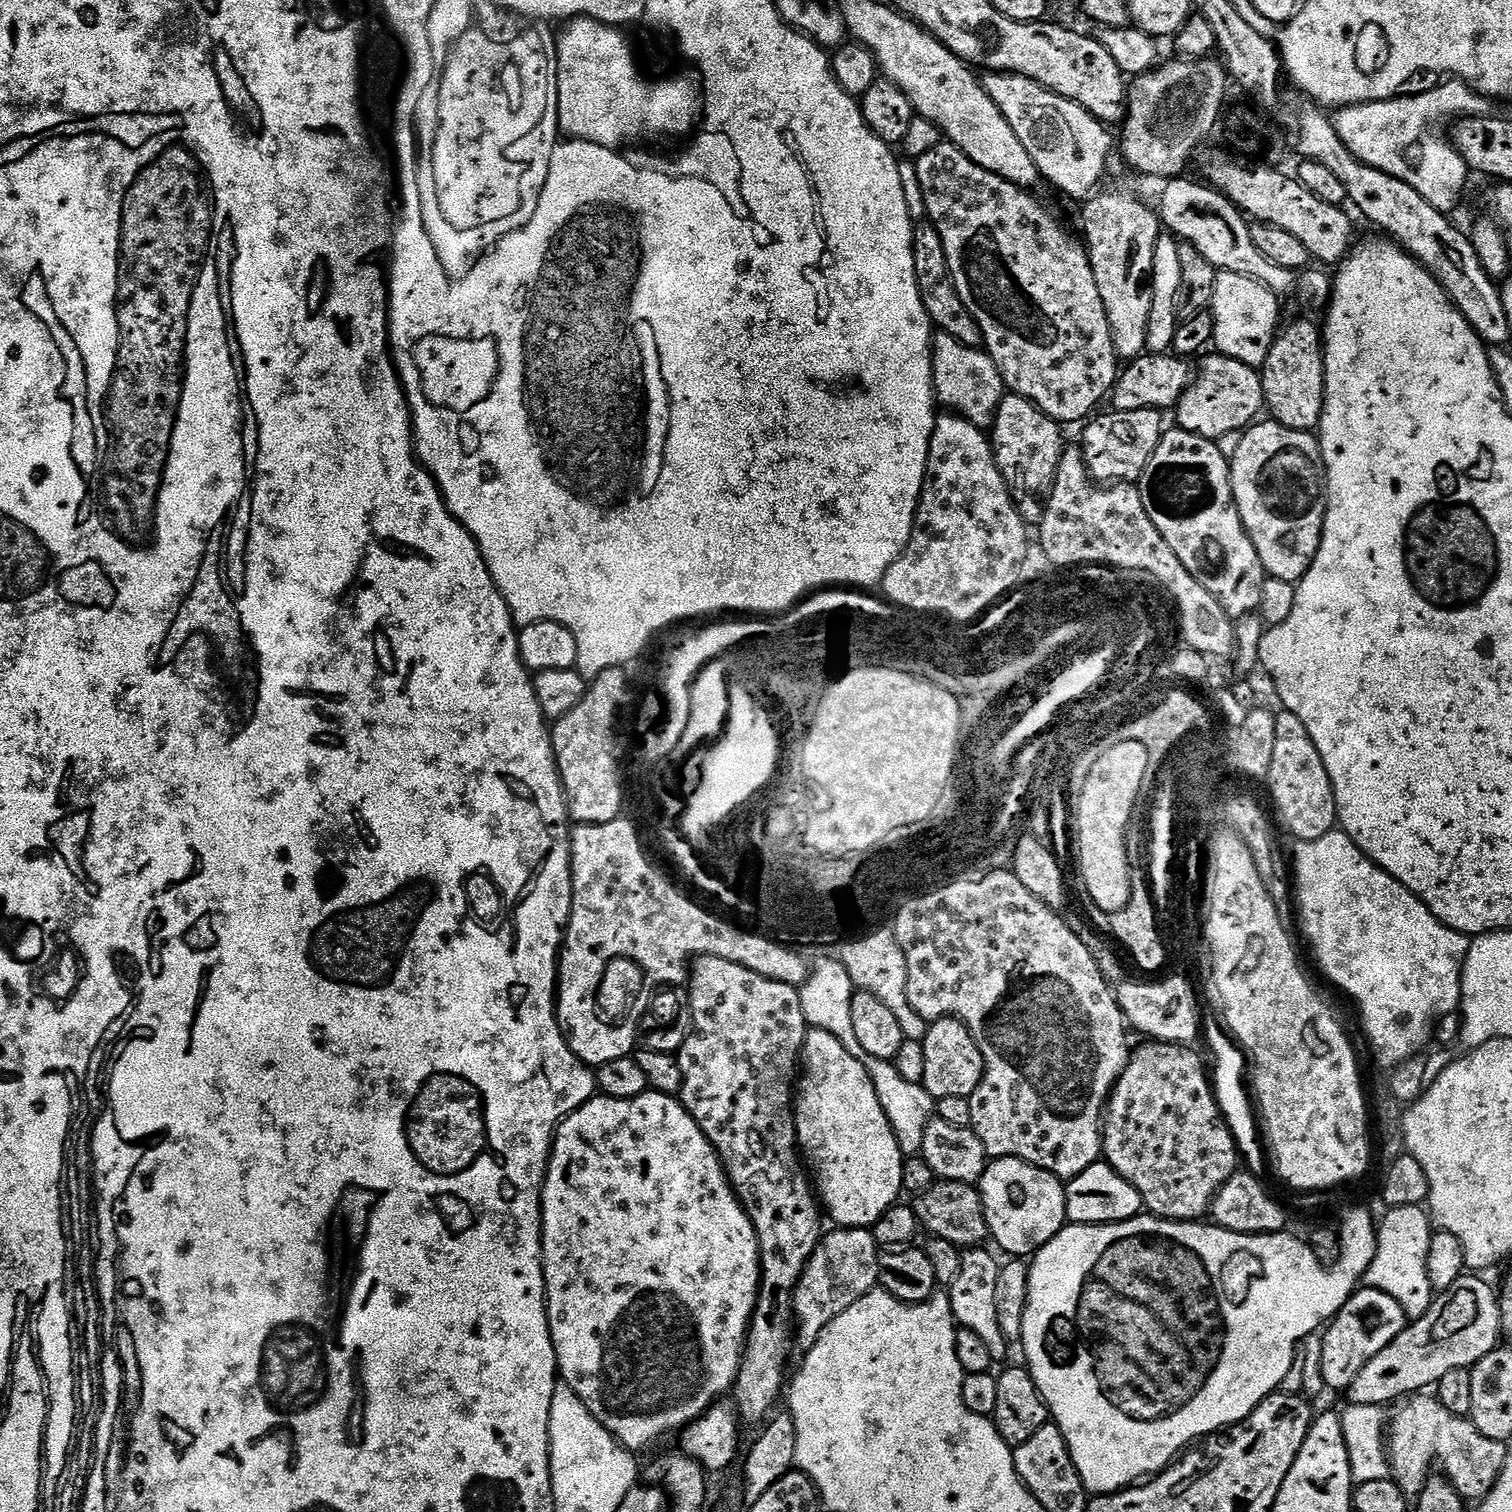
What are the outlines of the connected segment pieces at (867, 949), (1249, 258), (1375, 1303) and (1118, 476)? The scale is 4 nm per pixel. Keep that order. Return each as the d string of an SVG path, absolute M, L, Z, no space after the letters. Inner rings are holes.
M891 927L881 932L869 932L859 938L852 938L849 944L844 944L838 952L842 966L846 966L846 974L850 974L853 985L859 991L873 992L882 1003L898 1018L898 1026L902 1026L905 1041L893 1064L908 1082L923 1083L925 1076L925 1052L921 1041L928 1032L929 1021L923 1020L910 1006L910 998L906 994L906 954L902 954L902 946L898 946L896 933Z
M1172 178L1165 183L1168 185L1160 196L1160 208L1158 207L1161 225L1177 241L1194 246L1194 250L1198 250L1198 254L1202 254L1202 258L1206 258L1206 262L1210 262L1219 271L1242 274L1262 282L1275 296L1287 298L1296 288L1302 299L1320 306L1327 305L1328 299L1332 297L1333 277L1329 273L1327 276L1323 267L1312 266L1298 275L1295 268L1270 262L1270 258L1258 254L1249 221L1235 204L1207 183L1195 184L1192 180L1184 179Z
M1359 1287L1323 1331L1321 1374L1325 1387L1329 1391L1347 1391L1358 1371L1384 1350L1409 1323L1401 1304L1390 1294L1377 1288Z
M1154 408L1111 415L1097 415L1083 425L1082 451L1088 472L1097 482L1139 481L1160 441L1165 427L1164 420L1160 417L1163 415Z

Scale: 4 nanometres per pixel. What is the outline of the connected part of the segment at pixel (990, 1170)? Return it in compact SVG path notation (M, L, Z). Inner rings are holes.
M1002 1156L985 1168L978 1187L991 1239L996 1239L997 1246L1009 1252L1009 1257L1031 1257L1066 1227L1065 1185L1044 1168L1013 1156Z

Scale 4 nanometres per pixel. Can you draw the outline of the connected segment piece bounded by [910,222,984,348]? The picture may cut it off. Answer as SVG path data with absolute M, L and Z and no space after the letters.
M920 222L915 225L910 243L914 250L916 291L922 294L925 316L929 316L939 331L950 334L950 338L958 338L958 342L971 348L980 348L984 342L984 335L978 322L974 322L974 314L970 314L966 310L966 306L954 286L954 278L950 274L950 266L946 262L946 246L942 246L942 234L938 234L938 230L931 222Z

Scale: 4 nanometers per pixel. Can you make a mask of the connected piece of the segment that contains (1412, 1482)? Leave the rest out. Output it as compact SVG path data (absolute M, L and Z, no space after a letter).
M1413 1394L1397 1408L1400 1409L1393 1416L1391 1413L1390 1423L1386 1428L1388 1435L1386 1451L1391 1475L1397 1486L1403 1490L1404 1495L1409 1498L1419 1497L1421 1490L1424 1489L1424 1484L1433 1471L1432 1463L1437 1460L1441 1468L1439 1471L1455 1486L1456 1492L1464 1497L1465 1501L1479 1502L1483 1500L1484 1495L1495 1486L1497 1478L1500 1477L1504 1461L1509 1459L1509 1445L1502 1440L1486 1438L1486 1434L1482 1434L1473 1426L1471 1419L1450 1414L1450 1410L1446 1410L1446 1406L1442 1406L1442 1402L1432 1394Z

